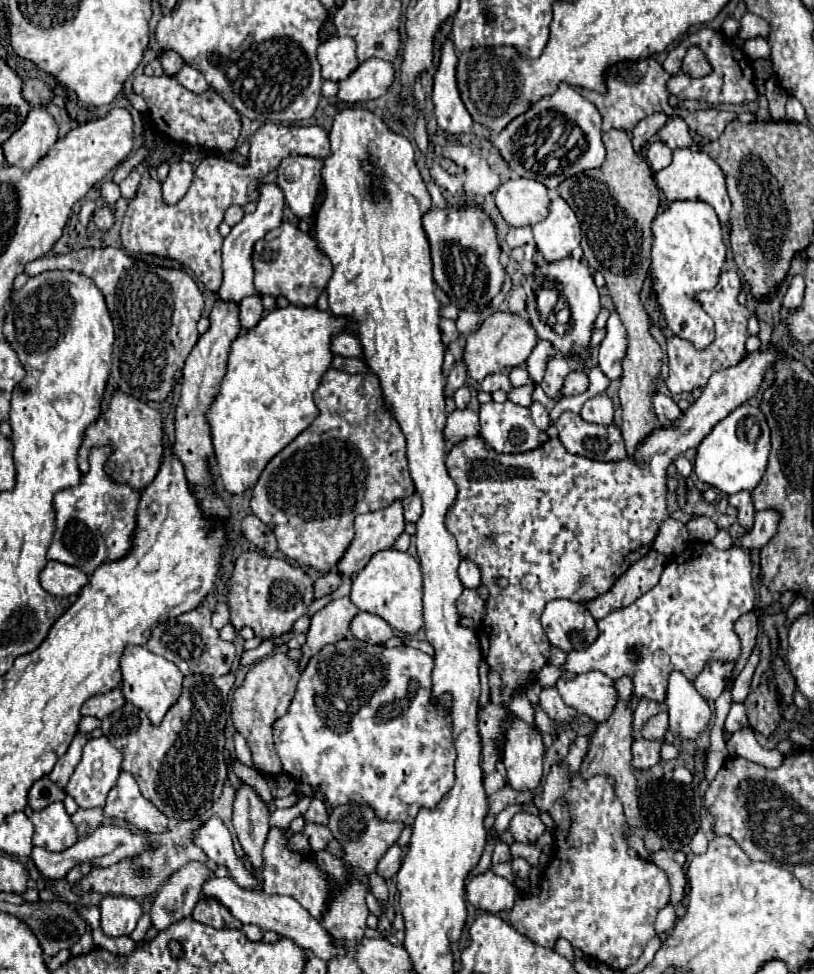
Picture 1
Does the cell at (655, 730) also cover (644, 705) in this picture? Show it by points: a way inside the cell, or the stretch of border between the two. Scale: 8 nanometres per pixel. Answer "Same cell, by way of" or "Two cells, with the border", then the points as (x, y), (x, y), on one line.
Two cells, with the border (639, 737), (645, 723), (664, 708)

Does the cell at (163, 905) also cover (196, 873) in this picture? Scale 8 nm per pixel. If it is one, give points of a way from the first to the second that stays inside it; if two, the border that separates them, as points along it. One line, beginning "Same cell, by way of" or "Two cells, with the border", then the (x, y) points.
Same cell, by way of (175, 888)

